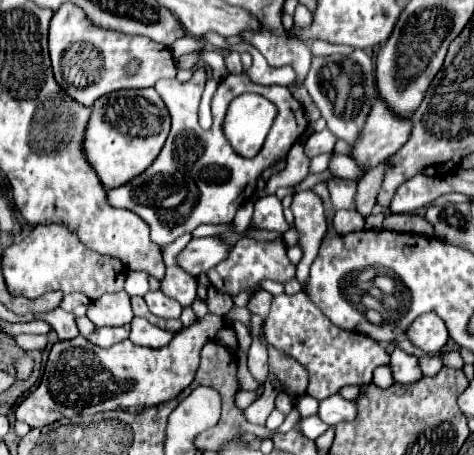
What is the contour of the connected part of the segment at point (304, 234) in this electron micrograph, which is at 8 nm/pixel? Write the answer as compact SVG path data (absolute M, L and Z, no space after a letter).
M312 190L294 194L290 210L294 212L294 228L300 234L298 246L304 252L300 264L296 266L296 280L304 286L308 280L310 264L314 262L316 250L320 248L320 238L324 238L328 224L326 224L322 200Z

